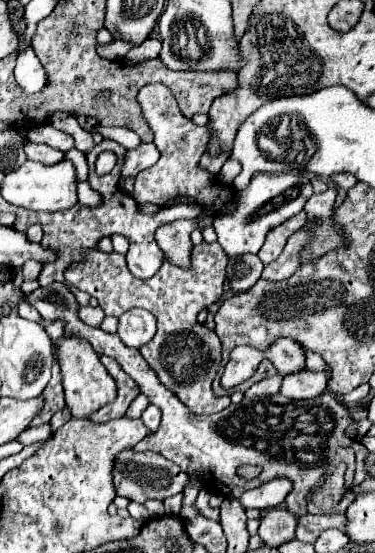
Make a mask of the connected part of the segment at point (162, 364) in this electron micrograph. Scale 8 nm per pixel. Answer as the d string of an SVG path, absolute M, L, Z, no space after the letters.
M201 242L191 250L191 264L187 268L175 266L163 258L161 268L149 280L135 278L125 262L123 254L87 250L83 260L73 262L65 270L65 280L89 292L99 300L99 306L107 316L121 316L131 308L145 308L157 318L157 334L139 352L157 374L157 378L193 412L193 414L217 414L223 412L231 400L217 398L211 392L211 382L221 364L221 342L213 330L197 322L197 314L209 308L213 302L221 300L223 284L227 278L227 254L213 242Z

